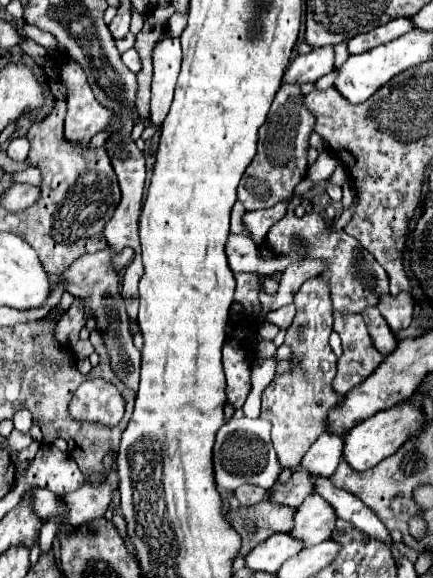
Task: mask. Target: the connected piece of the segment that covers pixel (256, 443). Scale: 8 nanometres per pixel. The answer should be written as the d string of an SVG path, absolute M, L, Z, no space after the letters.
M232 418L230 422L226 422L216 434L212 464L214 464L216 488L224 490L236 490L242 484L256 484L260 488L270 488L284 470L270 442L270 422L262 418L256 420Z

